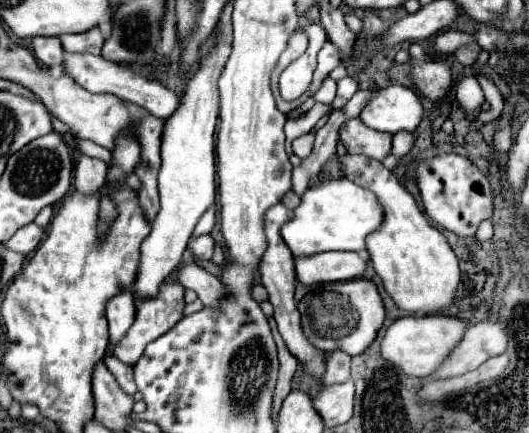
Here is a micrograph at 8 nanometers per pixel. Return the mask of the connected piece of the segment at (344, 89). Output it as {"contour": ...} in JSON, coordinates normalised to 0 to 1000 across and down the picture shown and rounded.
{"contour":[[[650,180],[650,185],[643,185],[639,189],[639,217],[635,217],[635,231],[628,236],[628,245],[631,245],[631,254],[643,254],[665,222],[669,222],[669,212],[677,208],[677,189],[669,185],[669,180]]]}

